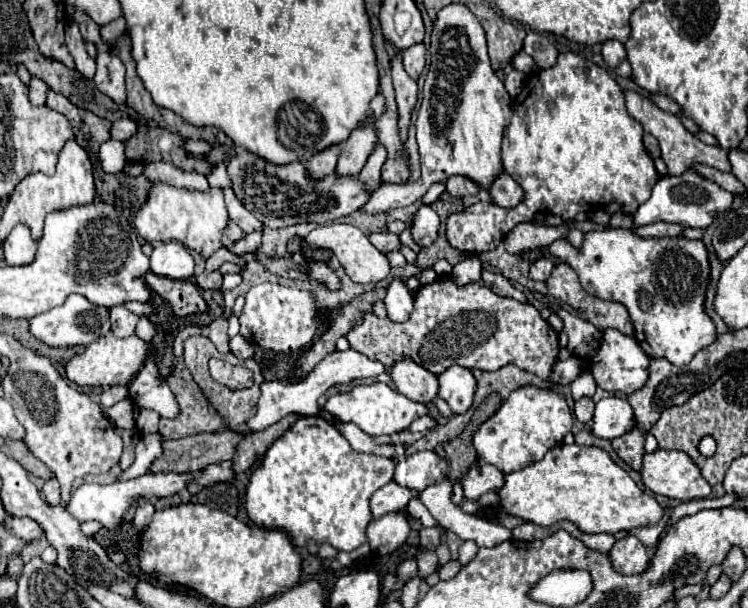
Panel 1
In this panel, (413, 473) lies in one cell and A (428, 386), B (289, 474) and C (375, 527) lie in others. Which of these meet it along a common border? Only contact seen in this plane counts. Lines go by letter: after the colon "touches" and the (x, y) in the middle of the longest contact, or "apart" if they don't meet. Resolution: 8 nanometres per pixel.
A: apart
B: touches (394, 469)
C: apart

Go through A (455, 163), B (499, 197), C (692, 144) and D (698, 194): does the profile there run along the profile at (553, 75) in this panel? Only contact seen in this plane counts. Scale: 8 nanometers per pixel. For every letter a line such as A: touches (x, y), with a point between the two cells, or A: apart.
A: touches (503, 135)
B: touches (519, 186)
C: touches (630, 114)
D: touches (648, 198)

